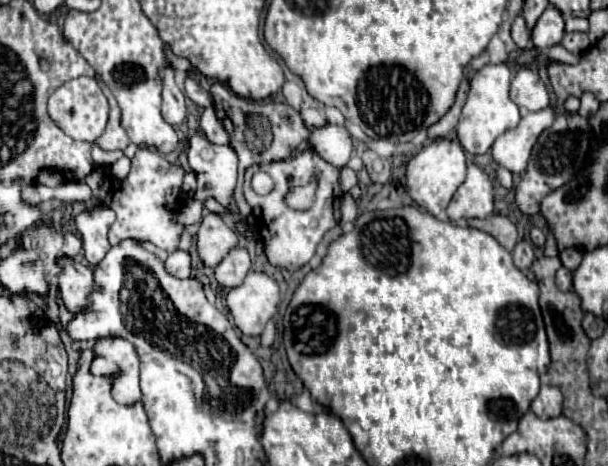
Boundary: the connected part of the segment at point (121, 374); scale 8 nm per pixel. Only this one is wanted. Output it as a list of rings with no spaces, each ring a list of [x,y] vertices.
[[[100,339],[92,347],[92,375],[102,375],[112,383],[112,397],[120,405],[134,405],[140,399],[138,353],[124,339]]]

